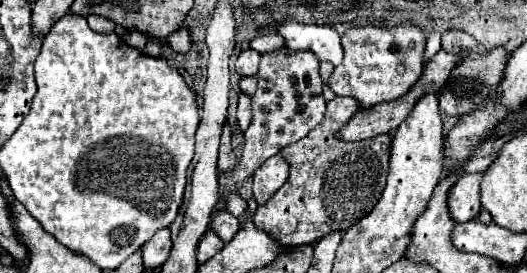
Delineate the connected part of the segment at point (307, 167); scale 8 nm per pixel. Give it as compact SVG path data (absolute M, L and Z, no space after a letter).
M335 97L327 103L323 121L309 131L301 141L281 149L289 163L287 183L269 199L267 205L255 211L255 225L283 245L315 243L329 231L345 231L363 219L379 201L391 151L391 137L377 135L365 141L339 141L337 131L359 111L351 97Z

